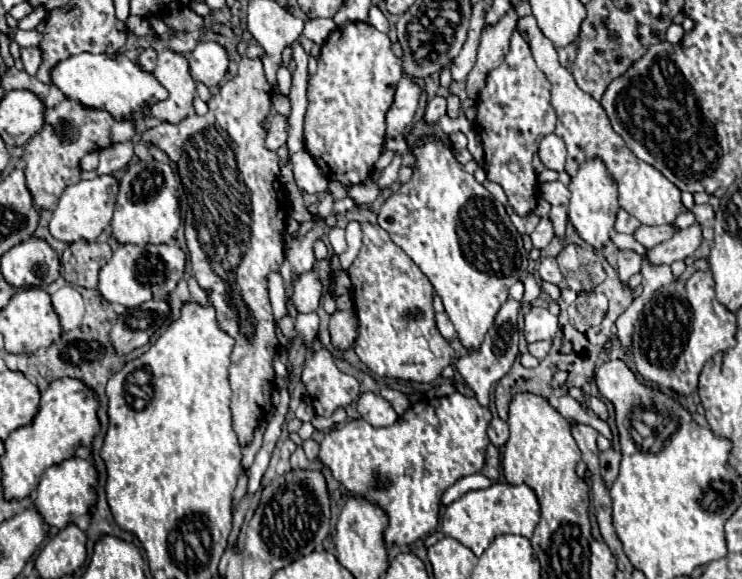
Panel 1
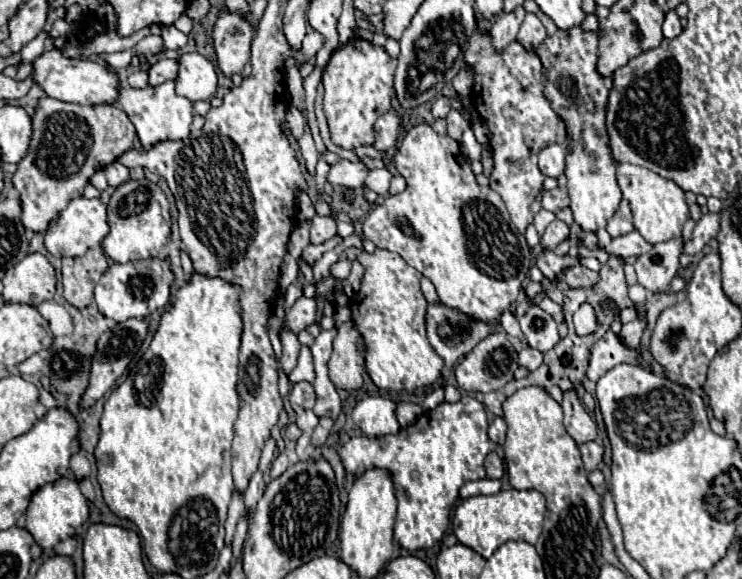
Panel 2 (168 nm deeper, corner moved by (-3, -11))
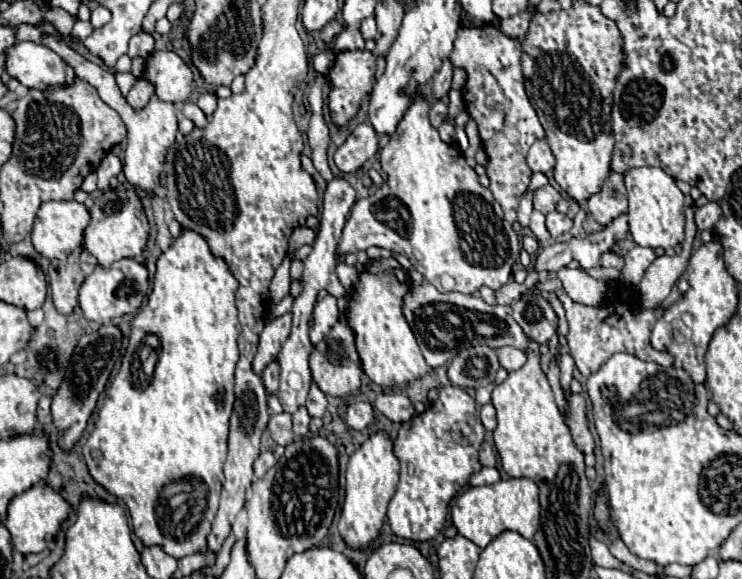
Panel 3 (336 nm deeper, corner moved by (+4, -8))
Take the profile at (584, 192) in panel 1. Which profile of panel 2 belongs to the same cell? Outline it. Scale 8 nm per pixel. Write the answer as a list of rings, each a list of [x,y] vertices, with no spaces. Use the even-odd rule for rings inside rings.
[[[574,27],[574,31],[558,29],[554,35],[546,37],[546,43],[536,51],[544,65],[544,95],[570,131],[572,151],[566,157],[570,209],[574,221],[586,233],[596,233],[606,227],[622,201],[604,125],[606,95],[612,79],[602,79],[596,71],[596,45],[598,33],[584,33],[580,27]]]

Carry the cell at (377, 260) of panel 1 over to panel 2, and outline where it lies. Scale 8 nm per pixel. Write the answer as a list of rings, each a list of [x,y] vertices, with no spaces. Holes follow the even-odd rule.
[[[376,249],[374,253],[360,251],[356,257],[364,271],[362,277],[362,287],[360,291],[350,299],[350,311],[352,311],[352,321],[358,327],[364,343],[366,343],[366,371],[374,385],[378,389],[392,389],[392,391],[412,391],[418,387],[428,387],[432,385],[438,377],[442,377],[442,367],[444,361],[442,357],[430,347],[428,337],[426,337],[426,299],[420,289],[420,279],[422,275],[410,267],[400,255],[394,255],[386,249]]]

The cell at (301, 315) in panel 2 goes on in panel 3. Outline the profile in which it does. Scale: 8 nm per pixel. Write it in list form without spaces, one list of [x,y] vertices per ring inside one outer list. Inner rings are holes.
[[[283,314],[265,326],[265,330],[259,336],[259,350],[253,360],[253,370],[257,376],[261,376],[267,364],[277,360],[277,354],[283,342],[287,340],[289,332],[291,332],[291,314]]]

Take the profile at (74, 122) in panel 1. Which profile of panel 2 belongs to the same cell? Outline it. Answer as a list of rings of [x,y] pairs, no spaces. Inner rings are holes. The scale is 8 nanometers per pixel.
[[[44,97],[32,117],[34,135],[28,155],[18,163],[12,181],[22,201],[22,223],[32,231],[46,231],[70,199],[80,197],[94,171],[114,163],[132,149],[136,129],[128,115],[114,105],[84,107]]]

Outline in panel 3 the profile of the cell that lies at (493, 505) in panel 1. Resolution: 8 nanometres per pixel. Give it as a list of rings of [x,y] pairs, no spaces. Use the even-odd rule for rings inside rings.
[[[507,478],[489,486],[473,486],[457,496],[451,506],[451,518],[459,534],[479,548],[485,548],[505,530],[515,530],[531,540],[539,528],[539,488],[531,478]]]

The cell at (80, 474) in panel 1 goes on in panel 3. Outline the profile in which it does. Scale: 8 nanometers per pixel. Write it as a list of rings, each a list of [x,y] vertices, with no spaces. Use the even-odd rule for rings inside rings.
[[[43,482],[35,484],[21,496],[15,496],[9,504],[7,520],[5,520],[5,528],[11,534],[13,550],[19,554],[41,552],[47,546],[47,542],[55,538],[55,534],[59,532],[59,526],[67,518],[67,514],[69,514],[69,504],[65,502],[65,498]]]

